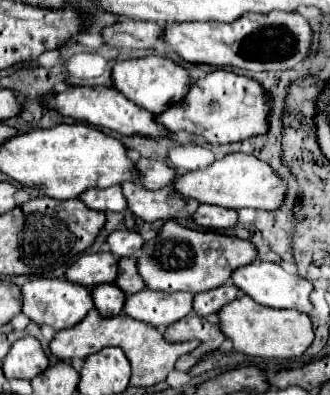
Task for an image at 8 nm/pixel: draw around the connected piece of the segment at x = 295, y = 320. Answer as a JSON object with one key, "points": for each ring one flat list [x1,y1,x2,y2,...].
{"points":[[249,296,235,298,219,312,219,330,233,342,233,352,257,358,295,358,301,356,313,342,313,326,307,314,283,308,267,308,253,302]]}

